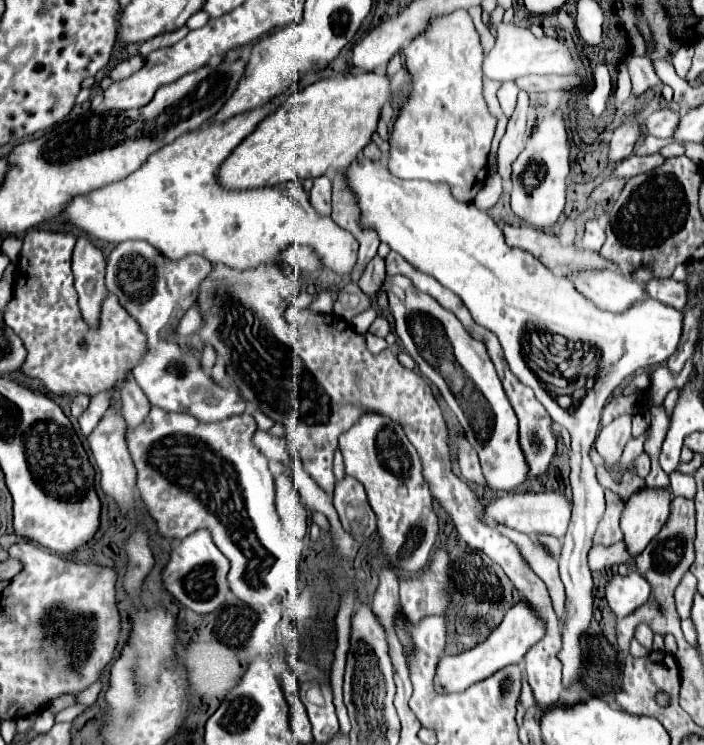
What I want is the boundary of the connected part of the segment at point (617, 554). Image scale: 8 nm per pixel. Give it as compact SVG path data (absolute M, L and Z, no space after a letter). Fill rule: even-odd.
M593 544L589 550L589 568L595 570L603 570L603 568L611 568L617 566L621 562L627 562L631 568L635 568L635 560L631 560L627 556L625 544L613 544L613 546L603 546L603 544Z

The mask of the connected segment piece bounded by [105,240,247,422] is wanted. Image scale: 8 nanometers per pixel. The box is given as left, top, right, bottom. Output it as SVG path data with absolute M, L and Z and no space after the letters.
M127 240L117 244L107 260L107 288L119 298L123 308L135 316L149 338L149 352L133 370L135 382L153 406L167 412L191 414L199 422L219 422L243 414L247 402L239 398L237 392L217 386L199 366L197 352L175 342L173 334L183 312L195 304L199 284L211 270L211 262L203 260L203 256L189 254L183 260L175 260L175 266L155 266L157 254L157 248L147 242Z

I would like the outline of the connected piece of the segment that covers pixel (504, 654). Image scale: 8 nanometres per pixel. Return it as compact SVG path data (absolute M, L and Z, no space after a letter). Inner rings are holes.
M519 600L515 606L509 608L509 612L505 614L503 622L489 634L489 638L481 644L477 644L475 648L457 654L457 656L443 656L439 666L437 666L437 674L435 674L435 688L439 688L439 692L463 692L463 688L469 688L471 684L485 680L487 676L493 676L497 670L509 666L509 664L521 664L527 650L539 642L545 636L545 622L535 614L535 610L525 602Z

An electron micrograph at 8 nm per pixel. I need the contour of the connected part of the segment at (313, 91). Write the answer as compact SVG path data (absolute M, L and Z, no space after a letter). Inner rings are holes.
M363 72L359 76L339 76L339 78L321 78L303 90L291 94L283 104L279 104L267 118L257 124L257 128L247 136L227 160L217 170L217 182L229 190L251 190L263 188L269 184L283 182L303 182L305 178L323 176L327 170L341 170L357 158L357 154L369 144L371 134L377 128L377 120L385 100L391 98L389 90L391 80L385 74Z

